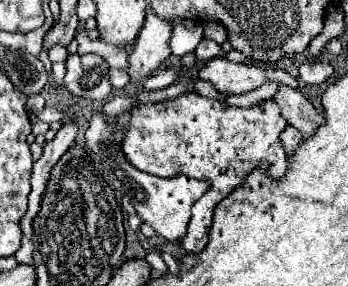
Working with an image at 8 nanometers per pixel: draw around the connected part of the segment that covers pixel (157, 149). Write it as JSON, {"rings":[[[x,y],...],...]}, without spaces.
{"rings":[[[188,92],[182,94],[174,100],[166,100],[166,102],[158,102],[158,104],[142,104],[142,106],[134,106],[132,108],[132,120],[130,126],[126,130],[126,136],[122,140],[122,152],[126,154],[128,162],[148,174],[154,176],[176,176],[176,174],[186,174],[190,178],[198,178],[198,180],[208,180],[210,182],[210,190],[204,194],[202,200],[196,202],[196,206],[192,208],[192,218],[188,224],[188,232],[184,236],[184,240],[180,242],[180,246],[186,252],[202,252],[206,242],[208,242],[208,232],[210,232],[210,224],[212,224],[212,214],[216,204],[228,196],[230,192],[234,192],[238,186],[242,186],[244,178],[258,168],[262,162],[268,162],[268,170],[270,170],[270,178],[282,180],[286,176],[288,170],[288,156],[280,144],[280,132],[288,126],[286,118],[280,114],[280,106],[274,104],[274,100],[264,100],[256,106],[250,108],[234,108],[228,106],[224,102],[212,100],[212,98],[204,98],[196,92]]]}

